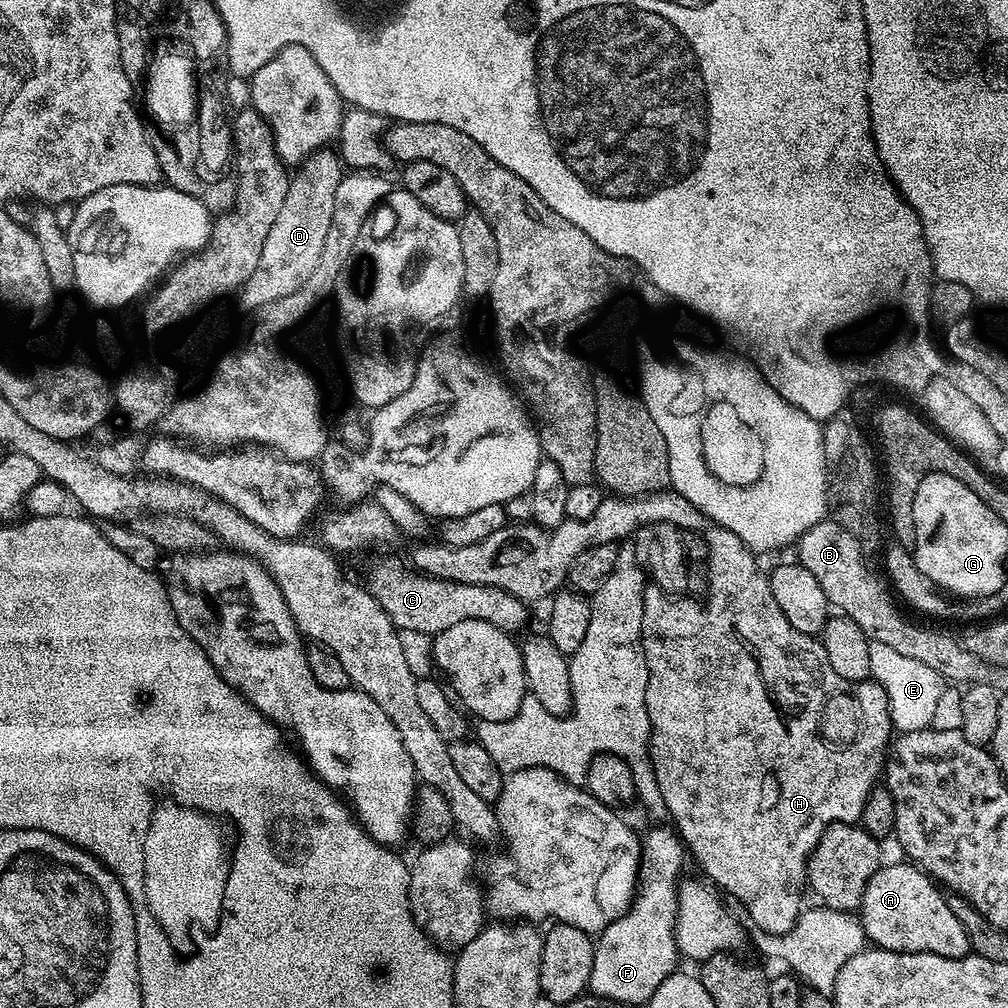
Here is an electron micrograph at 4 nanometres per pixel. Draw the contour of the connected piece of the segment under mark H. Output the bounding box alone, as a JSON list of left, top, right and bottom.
[642,586,877,934]

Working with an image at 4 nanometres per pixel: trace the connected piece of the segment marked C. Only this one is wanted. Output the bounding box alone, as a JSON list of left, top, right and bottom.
[366,560,529,637]

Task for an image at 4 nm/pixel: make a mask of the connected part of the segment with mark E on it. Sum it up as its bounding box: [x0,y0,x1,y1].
[868,641,945,733]

